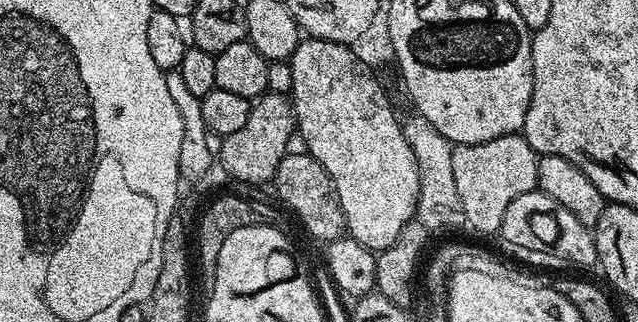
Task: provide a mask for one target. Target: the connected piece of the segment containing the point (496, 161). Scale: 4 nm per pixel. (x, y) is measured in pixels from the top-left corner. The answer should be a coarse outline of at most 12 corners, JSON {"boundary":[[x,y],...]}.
{"boundary":[[520,133],[454,149],[470,231],[500,231],[511,200],[537,189]]}

